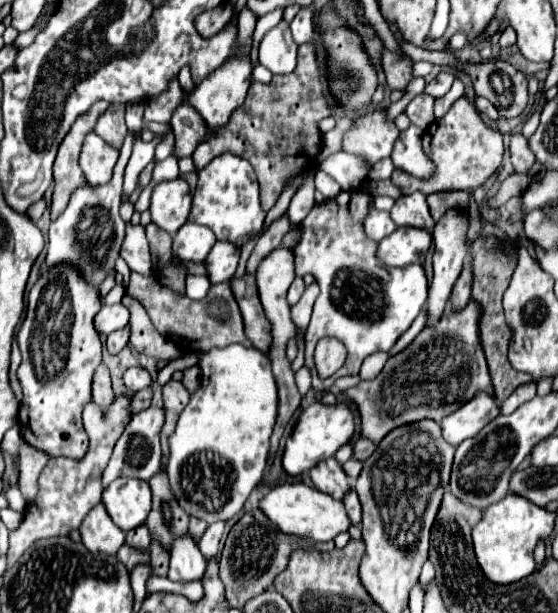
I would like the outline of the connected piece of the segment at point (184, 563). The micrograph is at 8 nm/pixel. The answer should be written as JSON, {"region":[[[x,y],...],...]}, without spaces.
{"region":[[[186,536],[178,538],[174,542],[174,550],[170,554],[170,572],[168,578],[172,582],[192,582],[192,580],[202,580],[206,570],[206,560],[202,558],[198,544]]]}

